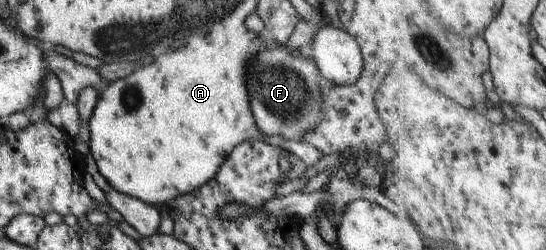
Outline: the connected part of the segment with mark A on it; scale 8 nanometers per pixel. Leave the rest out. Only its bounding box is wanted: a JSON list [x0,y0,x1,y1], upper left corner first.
[87,24,322,210]

